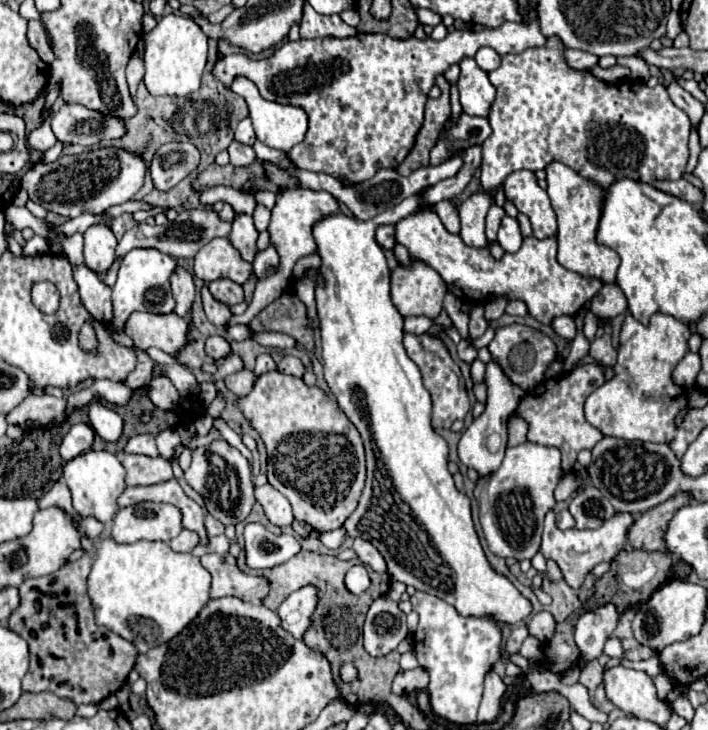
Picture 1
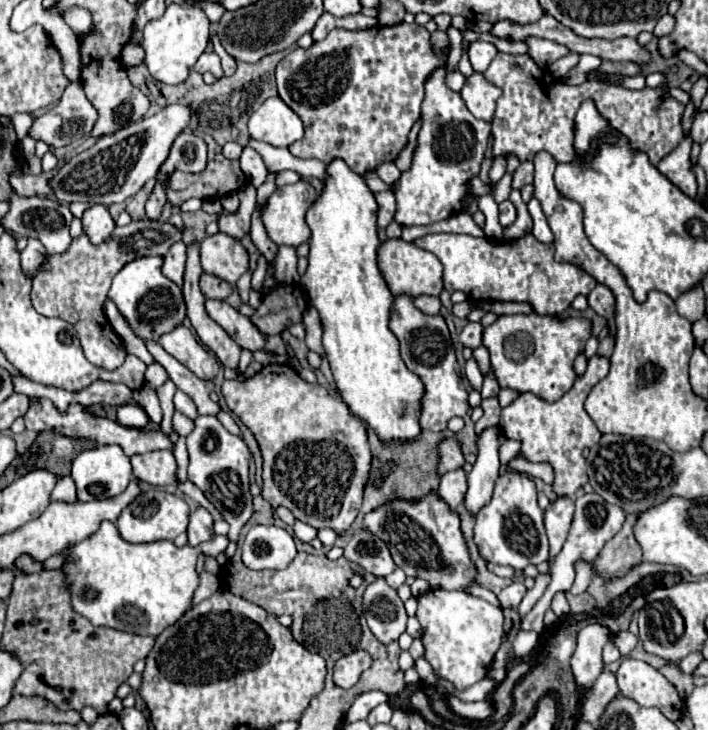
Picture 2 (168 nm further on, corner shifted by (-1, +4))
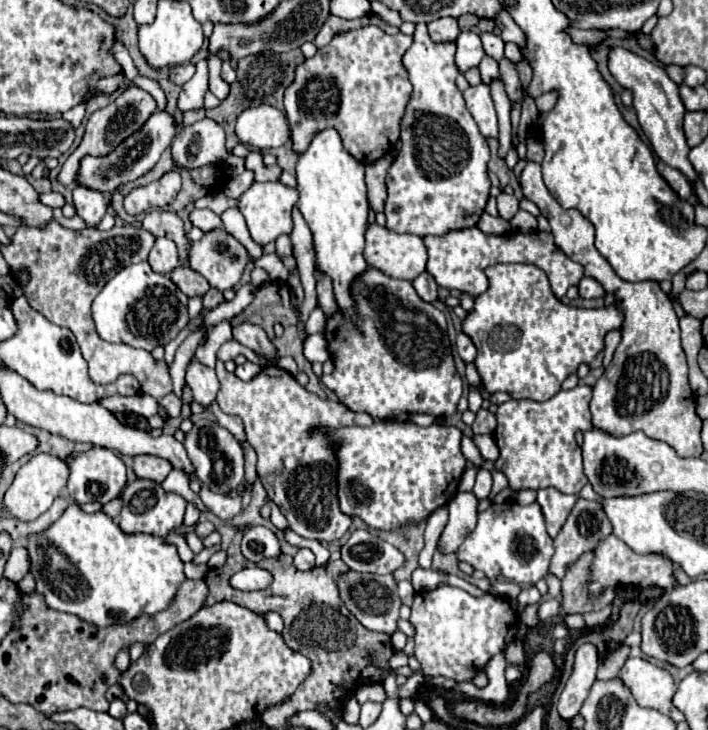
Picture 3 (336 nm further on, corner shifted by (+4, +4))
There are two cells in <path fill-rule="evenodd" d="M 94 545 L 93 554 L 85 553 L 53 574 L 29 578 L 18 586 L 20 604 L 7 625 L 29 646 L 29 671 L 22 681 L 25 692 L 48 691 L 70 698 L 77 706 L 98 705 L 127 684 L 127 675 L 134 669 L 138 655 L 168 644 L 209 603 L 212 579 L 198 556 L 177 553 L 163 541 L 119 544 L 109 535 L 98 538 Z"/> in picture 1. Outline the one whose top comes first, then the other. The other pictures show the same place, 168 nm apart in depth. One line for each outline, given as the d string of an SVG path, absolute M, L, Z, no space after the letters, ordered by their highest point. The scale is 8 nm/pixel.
M109 535L98 538L94 545L94 561L87 586L95 622L133 644L133 647L138 650L138 655L146 654L156 646L168 644L172 638L184 632L185 628L197 619L203 607L209 603L212 579L209 572L203 568L198 556L192 553L177 553L163 541L119 544Z
M85 553L79 560L68 562L57 572L24 580L18 586L20 604L8 618L8 627L25 639L29 646L29 671L22 681L25 692L53 692L57 696L70 698L75 705L99 704L105 698L126 685L127 675L134 669L138 657L137 648L115 632L95 622L93 605L89 597L87 580L94 557Z

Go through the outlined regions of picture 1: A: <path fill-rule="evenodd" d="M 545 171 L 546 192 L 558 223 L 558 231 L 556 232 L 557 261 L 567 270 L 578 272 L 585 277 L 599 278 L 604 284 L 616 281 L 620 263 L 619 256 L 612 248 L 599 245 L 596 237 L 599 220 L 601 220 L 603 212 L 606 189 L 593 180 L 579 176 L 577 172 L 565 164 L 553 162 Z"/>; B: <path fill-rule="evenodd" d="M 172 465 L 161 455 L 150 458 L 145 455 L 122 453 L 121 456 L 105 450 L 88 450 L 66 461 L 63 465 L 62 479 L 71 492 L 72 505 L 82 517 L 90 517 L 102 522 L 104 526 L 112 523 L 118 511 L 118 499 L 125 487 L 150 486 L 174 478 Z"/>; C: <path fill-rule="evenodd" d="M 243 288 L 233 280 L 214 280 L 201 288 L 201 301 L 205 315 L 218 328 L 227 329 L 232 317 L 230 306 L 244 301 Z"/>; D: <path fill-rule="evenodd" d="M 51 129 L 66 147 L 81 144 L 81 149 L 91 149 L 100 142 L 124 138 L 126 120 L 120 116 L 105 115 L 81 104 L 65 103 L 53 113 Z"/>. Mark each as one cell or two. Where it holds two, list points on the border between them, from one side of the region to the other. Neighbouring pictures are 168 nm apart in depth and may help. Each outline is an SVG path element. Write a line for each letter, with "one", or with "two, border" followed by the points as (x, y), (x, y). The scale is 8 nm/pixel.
A: one
B: two, border (120, 456), (120, 464), (125, 470), (123, 480), (126, 486)
C: two, border (206, 284), (210, 293), (229, 307)
D: one

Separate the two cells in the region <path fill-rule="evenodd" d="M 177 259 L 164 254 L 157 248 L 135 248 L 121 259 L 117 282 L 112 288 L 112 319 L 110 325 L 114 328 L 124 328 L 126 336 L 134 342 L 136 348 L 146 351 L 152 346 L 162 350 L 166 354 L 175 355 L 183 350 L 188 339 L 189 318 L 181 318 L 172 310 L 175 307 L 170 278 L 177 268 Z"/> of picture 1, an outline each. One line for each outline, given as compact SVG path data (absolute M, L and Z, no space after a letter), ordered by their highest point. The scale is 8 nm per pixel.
M135 248L121 259L117 282L112 288L112 319L114 328L124 328L129 315L137 310L153 314L168 314L175 307L170 278L177 268L177 259L157 248Z
M137 310L129 315L124 332L136 348L146 351L153 346L166 354L175 355L186 344L189 325L189 318L181 318L173 311L153 314Z

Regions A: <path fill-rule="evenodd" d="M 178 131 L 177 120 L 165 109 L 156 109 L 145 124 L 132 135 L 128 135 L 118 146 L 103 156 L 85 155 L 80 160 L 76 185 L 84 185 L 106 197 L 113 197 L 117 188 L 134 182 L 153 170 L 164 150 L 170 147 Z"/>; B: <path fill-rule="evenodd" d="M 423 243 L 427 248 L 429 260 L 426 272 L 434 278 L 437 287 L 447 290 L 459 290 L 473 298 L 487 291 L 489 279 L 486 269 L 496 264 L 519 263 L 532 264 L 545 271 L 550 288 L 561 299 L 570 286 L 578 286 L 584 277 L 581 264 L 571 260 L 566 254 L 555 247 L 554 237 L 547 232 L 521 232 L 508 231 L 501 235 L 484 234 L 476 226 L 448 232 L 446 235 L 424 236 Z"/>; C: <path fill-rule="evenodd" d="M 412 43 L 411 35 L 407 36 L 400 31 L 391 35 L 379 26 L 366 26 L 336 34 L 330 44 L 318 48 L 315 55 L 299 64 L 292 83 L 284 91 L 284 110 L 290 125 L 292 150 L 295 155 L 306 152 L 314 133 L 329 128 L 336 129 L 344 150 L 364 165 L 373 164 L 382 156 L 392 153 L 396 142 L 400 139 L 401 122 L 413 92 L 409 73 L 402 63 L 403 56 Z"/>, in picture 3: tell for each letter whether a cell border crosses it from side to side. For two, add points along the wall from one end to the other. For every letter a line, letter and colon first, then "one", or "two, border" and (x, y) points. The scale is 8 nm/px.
A: one
B: one
C: one

